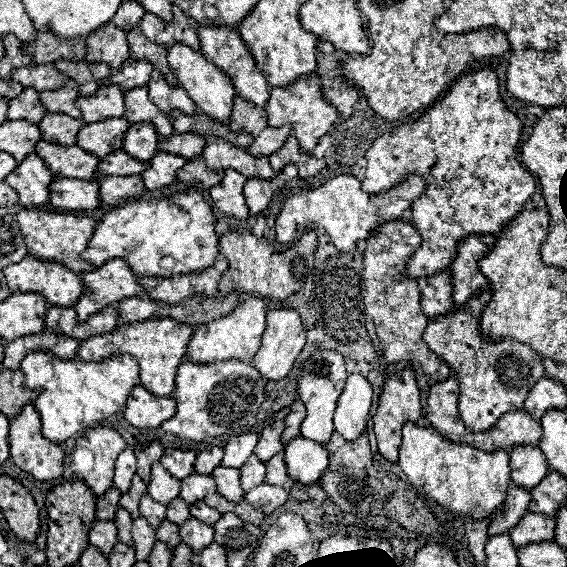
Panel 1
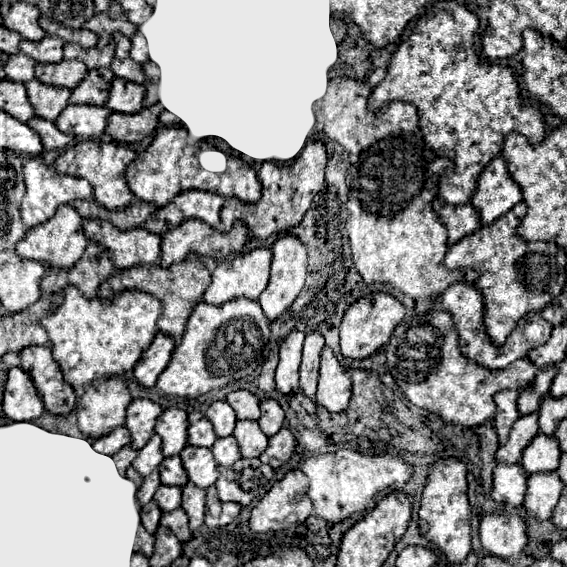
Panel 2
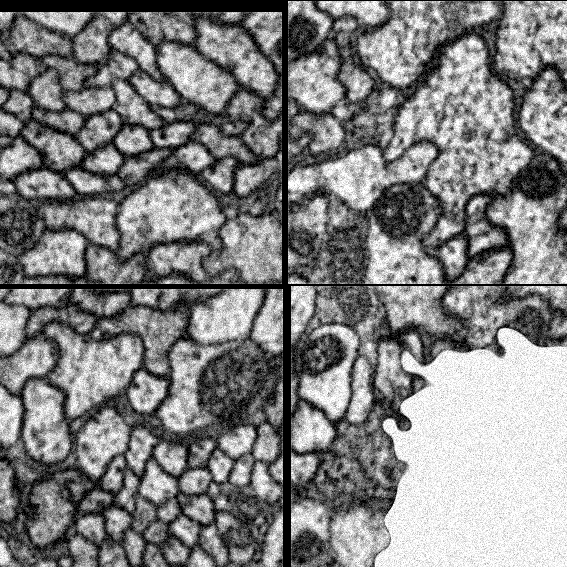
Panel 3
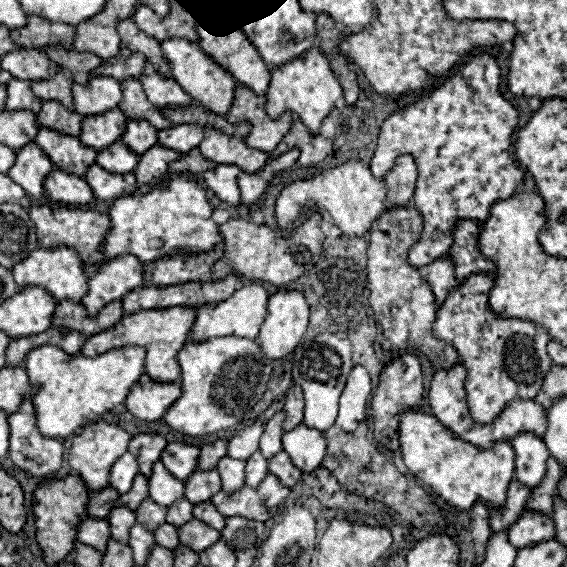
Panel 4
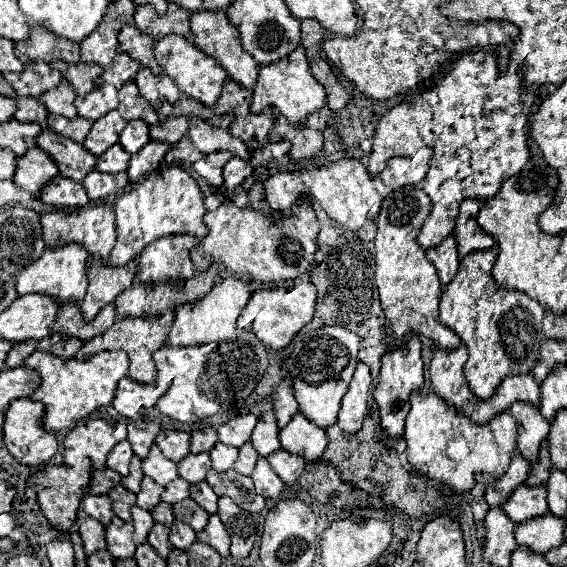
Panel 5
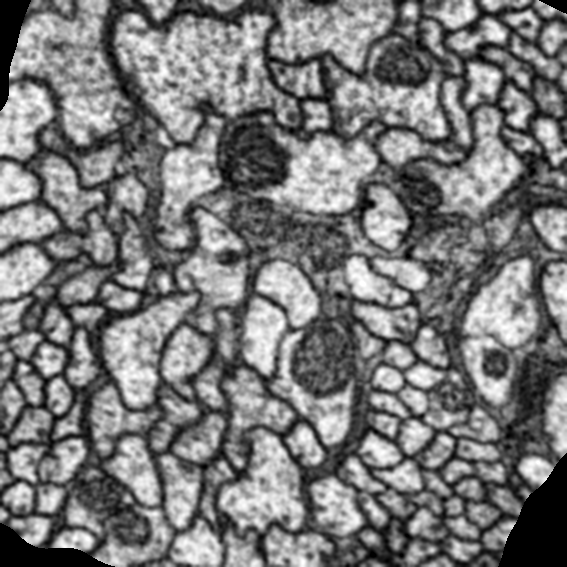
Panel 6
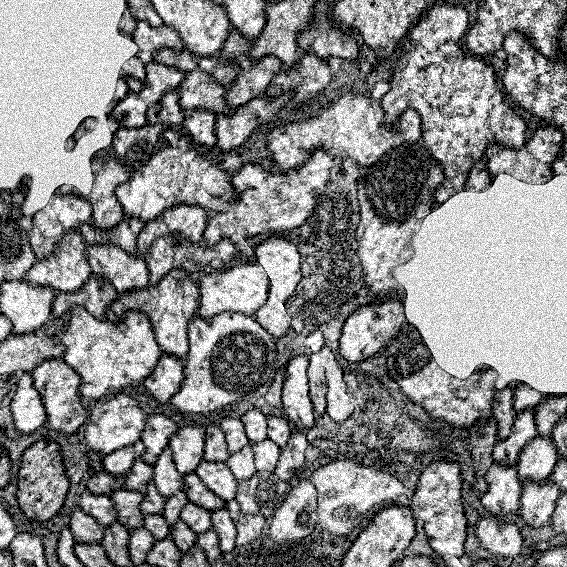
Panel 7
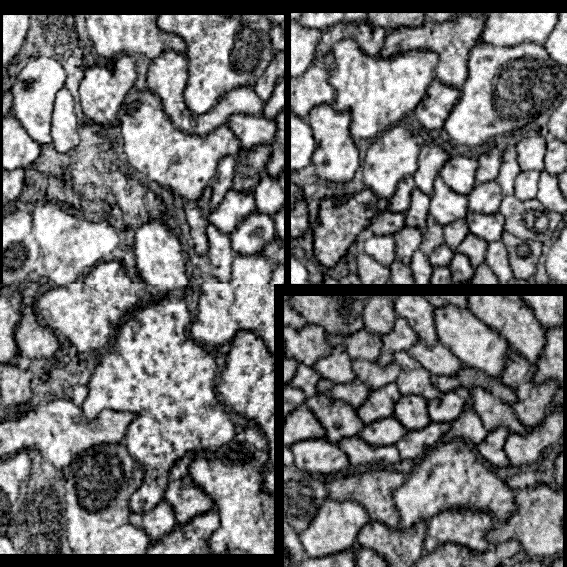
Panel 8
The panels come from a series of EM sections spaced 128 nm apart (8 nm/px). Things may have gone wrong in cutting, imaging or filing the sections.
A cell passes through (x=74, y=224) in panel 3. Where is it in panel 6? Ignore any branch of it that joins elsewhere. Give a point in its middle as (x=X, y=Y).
(x=108, y=417)

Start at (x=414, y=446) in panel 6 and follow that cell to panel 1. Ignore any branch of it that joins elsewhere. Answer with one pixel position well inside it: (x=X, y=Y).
(x=195, y=487)

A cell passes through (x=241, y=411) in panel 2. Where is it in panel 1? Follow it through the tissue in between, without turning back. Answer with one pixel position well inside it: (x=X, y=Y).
(x=239, y=449)

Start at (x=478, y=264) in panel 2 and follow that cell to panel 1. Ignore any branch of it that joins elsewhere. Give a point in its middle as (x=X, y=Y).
(x=484, y=394)

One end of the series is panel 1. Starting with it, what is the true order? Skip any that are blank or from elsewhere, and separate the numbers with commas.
1, 4, 5, 3, 8, 6, 7, 2

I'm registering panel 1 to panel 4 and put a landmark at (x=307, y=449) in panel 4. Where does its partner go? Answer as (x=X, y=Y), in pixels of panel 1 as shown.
(x=305, y=451)

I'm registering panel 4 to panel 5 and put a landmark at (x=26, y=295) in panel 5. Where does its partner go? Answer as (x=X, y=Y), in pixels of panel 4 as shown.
(x=26, y=280)

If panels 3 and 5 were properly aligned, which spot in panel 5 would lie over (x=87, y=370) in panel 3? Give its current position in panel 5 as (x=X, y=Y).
(x=72, y=382)

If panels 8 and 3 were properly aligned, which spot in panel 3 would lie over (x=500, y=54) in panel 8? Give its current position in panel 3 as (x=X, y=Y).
(x=207, y=340)

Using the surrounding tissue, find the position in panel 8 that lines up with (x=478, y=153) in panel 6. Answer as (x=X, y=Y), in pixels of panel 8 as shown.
(x=194, y=133)

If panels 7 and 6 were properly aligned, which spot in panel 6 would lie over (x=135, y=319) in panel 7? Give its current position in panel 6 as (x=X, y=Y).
(x=240, y=439)

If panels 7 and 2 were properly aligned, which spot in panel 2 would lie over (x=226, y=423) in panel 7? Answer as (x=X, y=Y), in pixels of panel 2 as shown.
(x=212, y=412)

